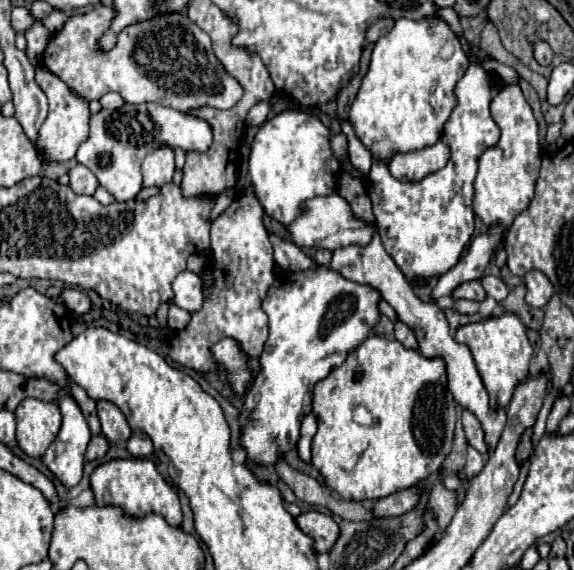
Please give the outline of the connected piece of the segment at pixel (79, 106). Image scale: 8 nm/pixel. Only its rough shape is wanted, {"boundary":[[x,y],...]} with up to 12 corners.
{"boundary":[[48,68],[36,84],[48,98],[38,144],[48,162],[76,156],[90,108]]}

